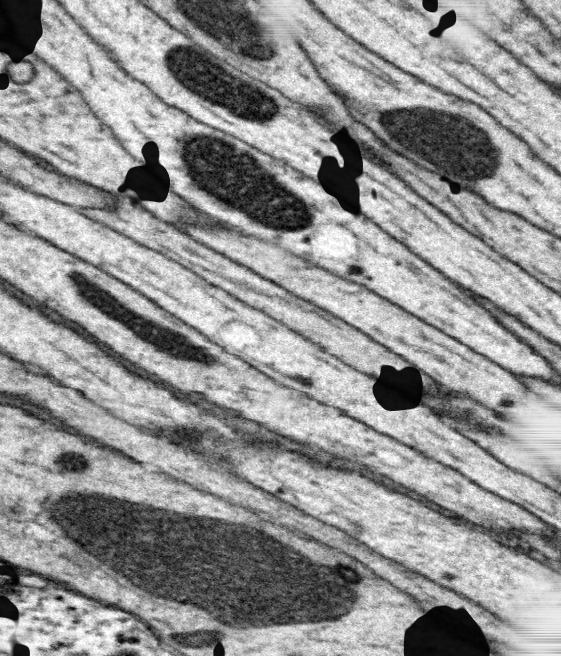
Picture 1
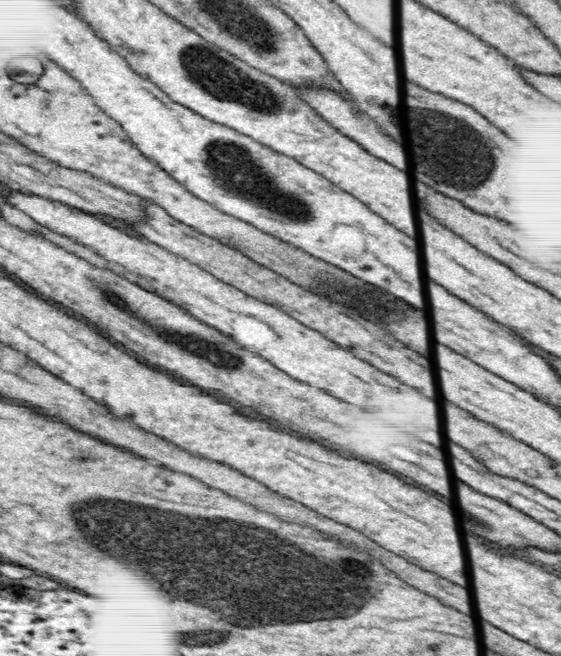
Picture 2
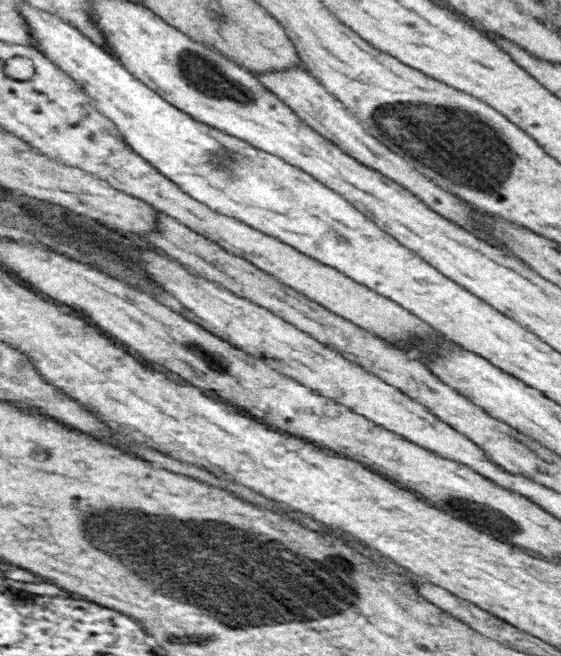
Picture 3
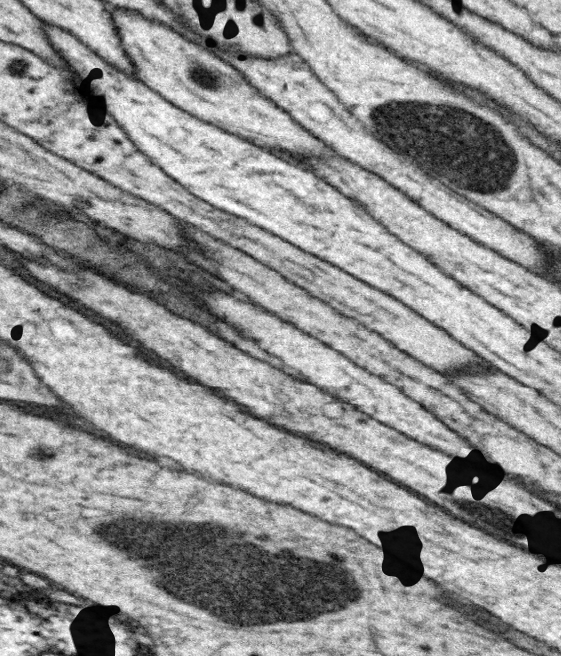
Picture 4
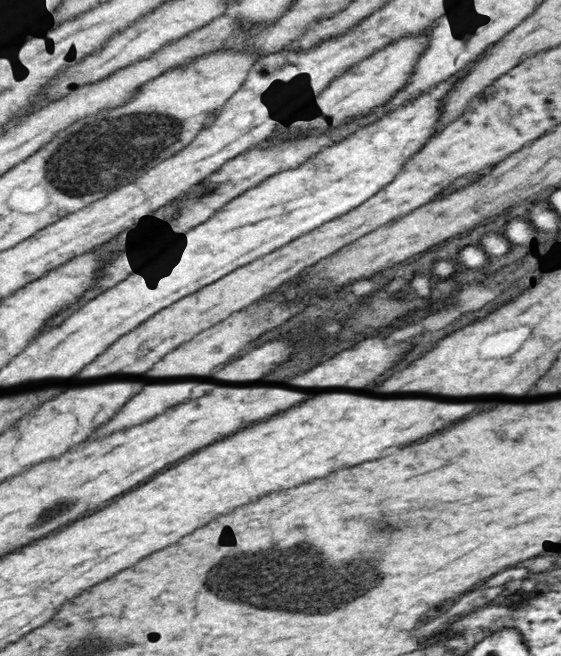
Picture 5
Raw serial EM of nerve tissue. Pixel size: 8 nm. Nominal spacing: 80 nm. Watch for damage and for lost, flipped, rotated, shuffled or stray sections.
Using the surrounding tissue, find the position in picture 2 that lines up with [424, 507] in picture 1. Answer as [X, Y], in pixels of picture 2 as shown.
[440, 505]

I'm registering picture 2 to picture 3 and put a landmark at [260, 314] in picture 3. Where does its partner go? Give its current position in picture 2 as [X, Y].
[271, 313]

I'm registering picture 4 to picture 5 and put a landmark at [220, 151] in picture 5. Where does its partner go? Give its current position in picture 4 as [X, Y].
[340, 141]

